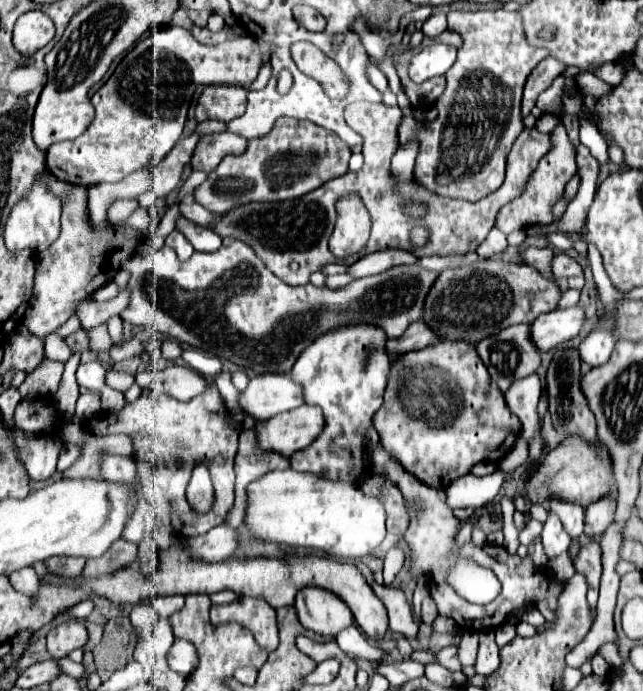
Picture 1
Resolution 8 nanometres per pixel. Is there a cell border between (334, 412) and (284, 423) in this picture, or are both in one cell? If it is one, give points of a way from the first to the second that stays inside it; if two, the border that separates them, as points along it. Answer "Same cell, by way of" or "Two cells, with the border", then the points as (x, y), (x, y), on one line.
Two cells, with the border (306, 447), (323, 430), (324, 416), (323, 411), (320, 411), (319, 407), (304, 403)

